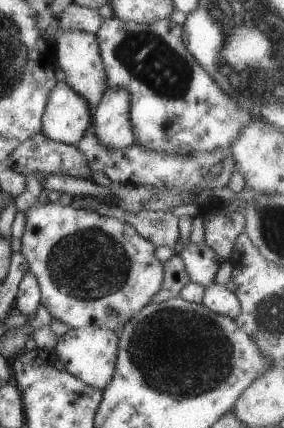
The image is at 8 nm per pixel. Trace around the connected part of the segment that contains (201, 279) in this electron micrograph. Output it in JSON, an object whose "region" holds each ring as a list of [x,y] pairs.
{"region":[[[189,241],[178,252],[178,256],[190,282],[200,284],[204,288],[213,283],[221,261],[217,254],[212,252],[212,248],[208,248],[203,242],[195,244]]]}

